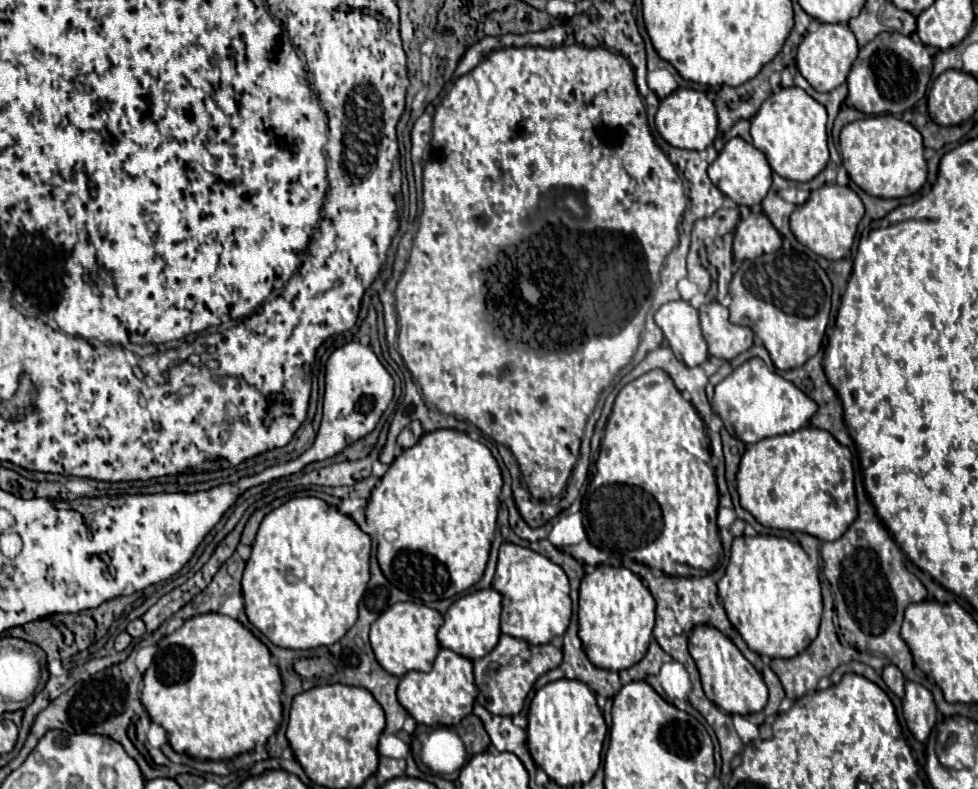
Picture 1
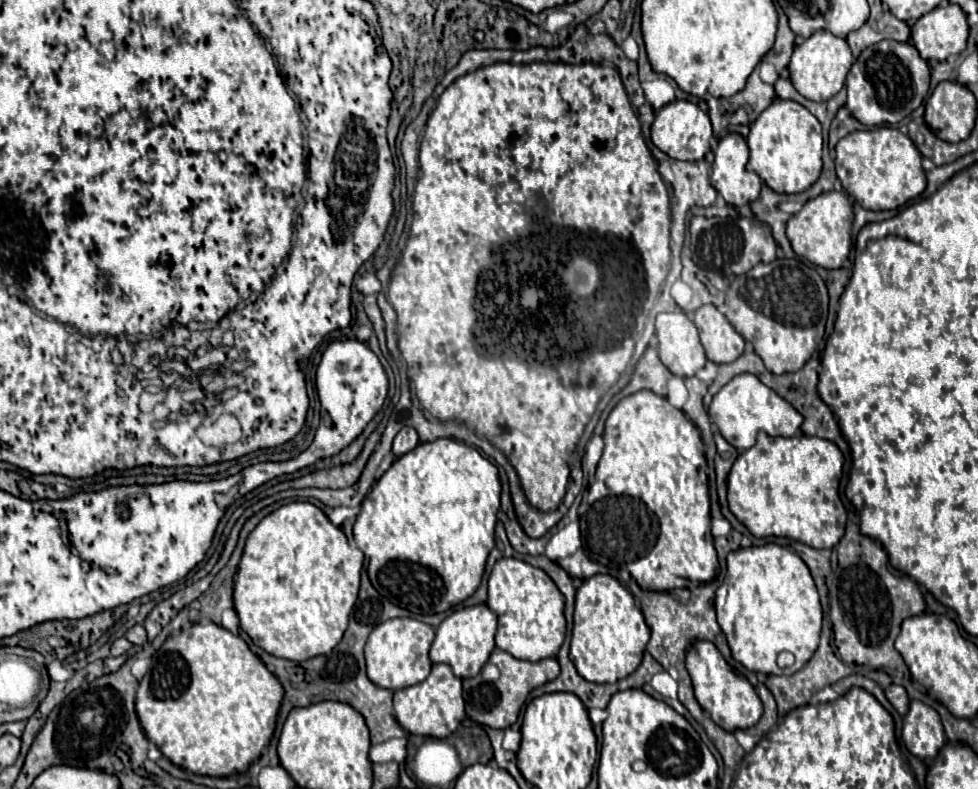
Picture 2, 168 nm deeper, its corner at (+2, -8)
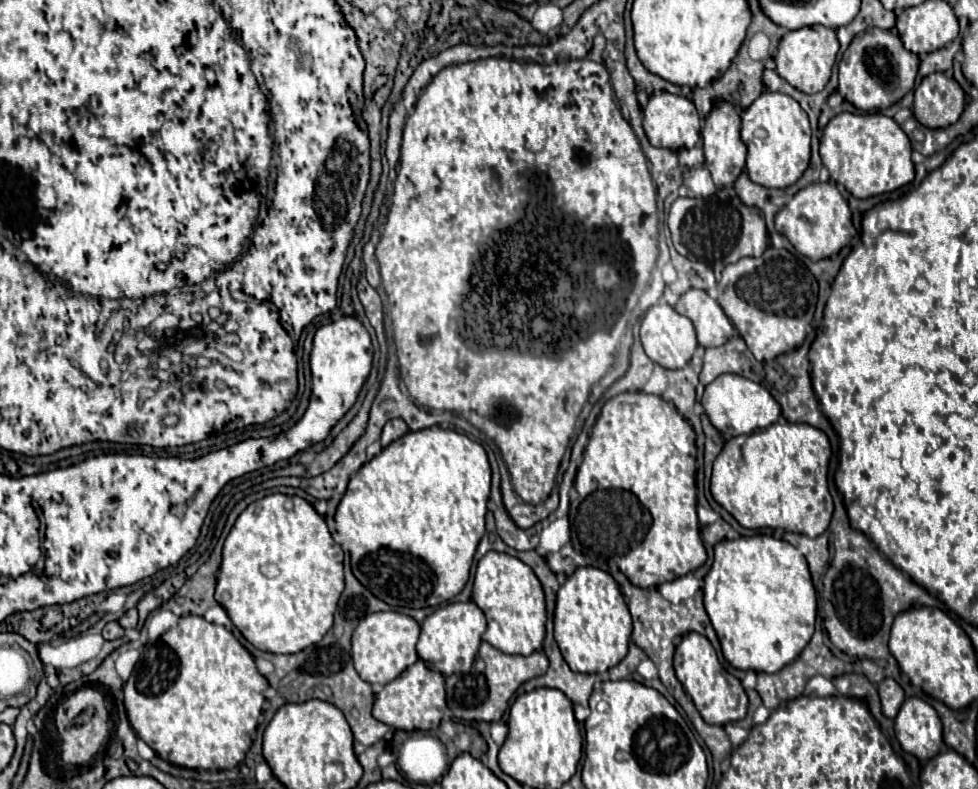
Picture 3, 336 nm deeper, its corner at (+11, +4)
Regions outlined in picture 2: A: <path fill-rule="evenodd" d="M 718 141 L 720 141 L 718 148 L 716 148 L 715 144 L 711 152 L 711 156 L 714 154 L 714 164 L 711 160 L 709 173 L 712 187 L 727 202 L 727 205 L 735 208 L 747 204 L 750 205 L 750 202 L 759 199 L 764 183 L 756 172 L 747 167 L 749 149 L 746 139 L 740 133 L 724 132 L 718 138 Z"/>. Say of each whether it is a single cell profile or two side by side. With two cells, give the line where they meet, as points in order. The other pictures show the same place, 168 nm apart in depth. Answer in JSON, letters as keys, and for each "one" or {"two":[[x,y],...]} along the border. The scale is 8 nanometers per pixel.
{"A":"one"}

